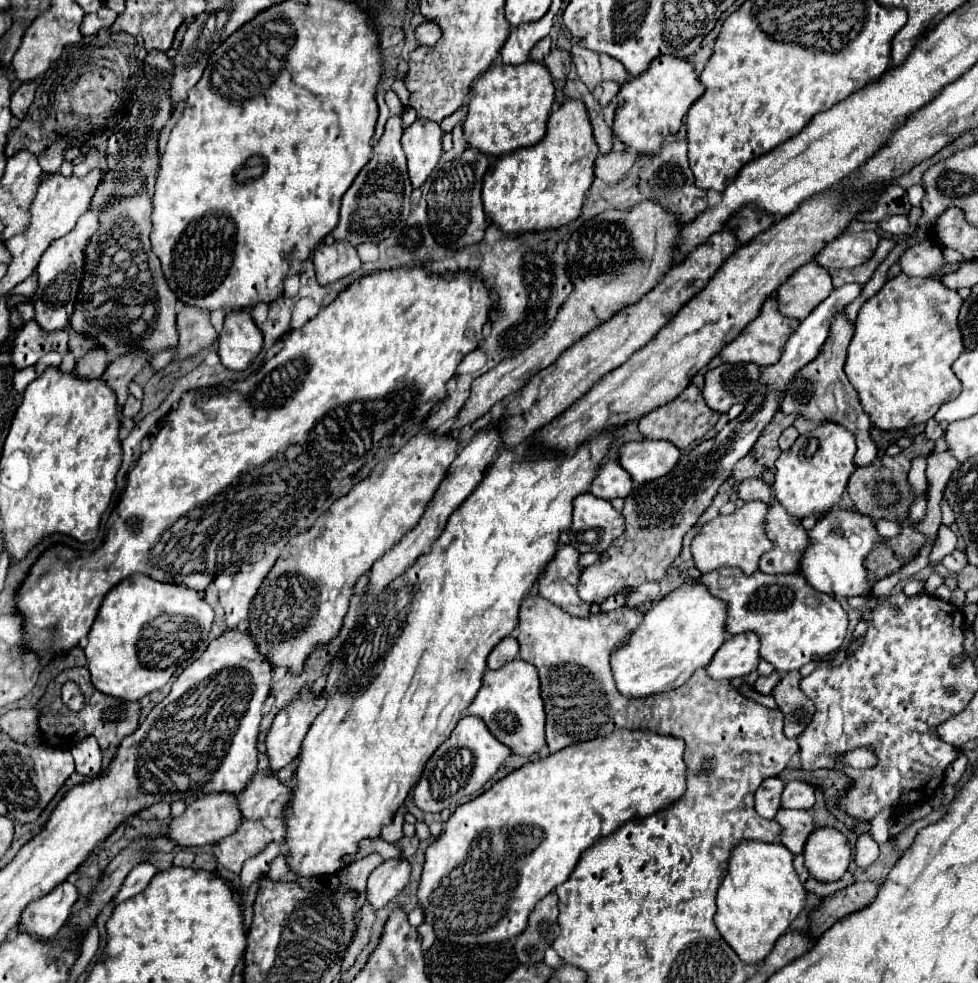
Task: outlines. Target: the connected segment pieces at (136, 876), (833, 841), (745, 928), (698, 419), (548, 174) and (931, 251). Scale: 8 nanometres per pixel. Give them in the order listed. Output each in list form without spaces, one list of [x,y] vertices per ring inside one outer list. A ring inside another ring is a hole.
[[[140,863],[140,865],[136,865],[136,867],[128,873],[128,877],[124,879],[120,891],[114,895],[114,899],[112,899],[114,905],[118,905],[118,903],[130,899],[132,895],[140,893],[142,889],[146,889],[148,883],[150,883],[150,879],[152,879],[156,873],[158,873],[158,869],[156,869],[154,865],[150,865],[150,863]]]
[[[818,827],[810,833],[804,845],[804,859],[806,867],[814,879],[822,883],[838,881],[852,861],[852,847],[836,829]]]
[[[740,841],[728,859],[728,873],[718,887],[716,929],[746,963],[762,963],[780,935],[806,905],[806,889],[792,865],[794,855],[782,843]]]
[[[688,385],[674,401],[670,401],[668,405],[664,407],[658,407],[654,409],[652,413],[644,415],[640,421],[638,421],[638,429],[640,433],[646,437],[646,439],[664,439],[664,441],[670,441],[674,443],[678,449],[686,449],[688,445],[692,445],[696,439],[704,437],[718,421],[720,413],[712,411],[710,407],[706,407],[704,403],[704,397],[702,397],[702,391],[696,387],[696,385]]]
[[[568,99],[550,115],[548,133],[540,143],[506,153],[488,169],[482,189],[484,211],[506,235],[568,225],[580,215],[586,191],[594,181],[596,157],[598,145],[592,135],[586,107],[578,99]]]
[[[924,241],[920,245],[908,247],[898,259],[902,273],[914,277],[932,277],[942,271],[942,253],[934,241]]]

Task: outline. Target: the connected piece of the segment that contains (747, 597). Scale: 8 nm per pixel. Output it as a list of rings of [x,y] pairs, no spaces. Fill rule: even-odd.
[[[720,567],[718,571],[702,573],[698,577],[700,583],[718,599],[726,603],[726,631],[730,635],[742,633],[742,631],[754,631],[760,637],[760,657],[774,665],[778,673],[788,673],[794,669],[800,669],[804,663],[810,661],[822,661],[828,655],[836,653],[846,637],[848,627],[848,615],[840,607],[840,603],[820,591],[812,591],[812,587],[800,577],[798,573],[786,573],[786,575],[766,575],[762,571],[754,571],[752,575],[744,575],[736,567]]]

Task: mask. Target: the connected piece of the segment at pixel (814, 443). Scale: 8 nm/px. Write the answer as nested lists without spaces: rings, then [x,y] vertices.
[[[824,423],[814,431],[800,435],[796,443],[782,451],[776,461],[776,481],[772,485],[776,499],[792,517],[822,517],[840,503],[848,479],[854,471],[854,455],[854,435],[836,423]]]

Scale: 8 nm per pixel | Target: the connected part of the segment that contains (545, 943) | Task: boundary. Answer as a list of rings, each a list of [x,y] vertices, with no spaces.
[[[552,891],[528,915],[528,925],[522,935],[514,941],[514,951],[524,965],[540,963],[544,959],[544,951],[558,937],[558,895]]]

